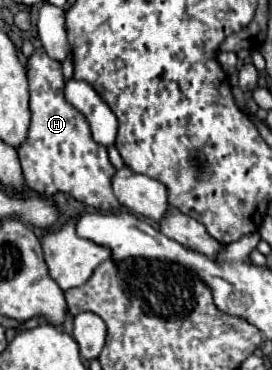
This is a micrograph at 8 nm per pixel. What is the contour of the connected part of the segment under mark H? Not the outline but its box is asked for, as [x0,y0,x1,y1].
[17,47,121,213]

